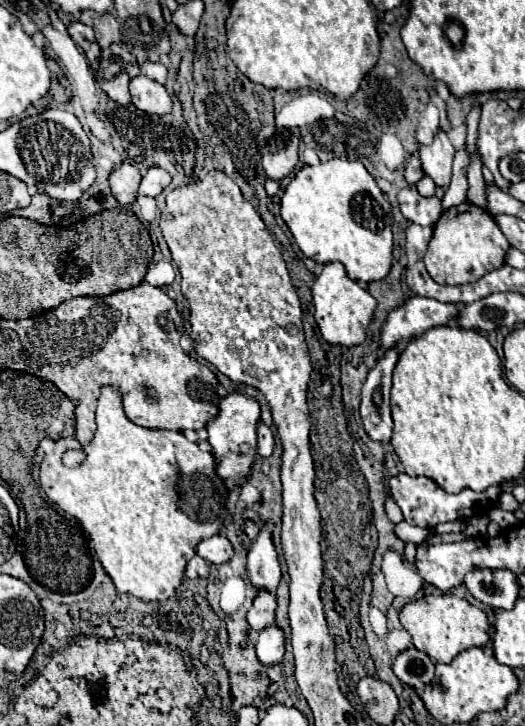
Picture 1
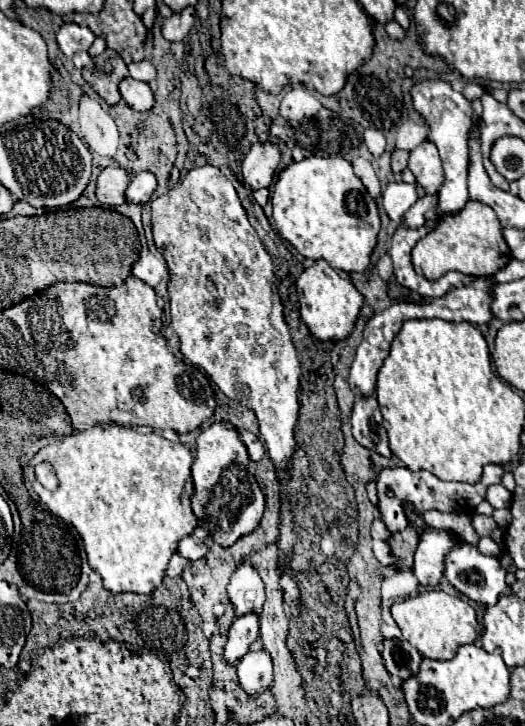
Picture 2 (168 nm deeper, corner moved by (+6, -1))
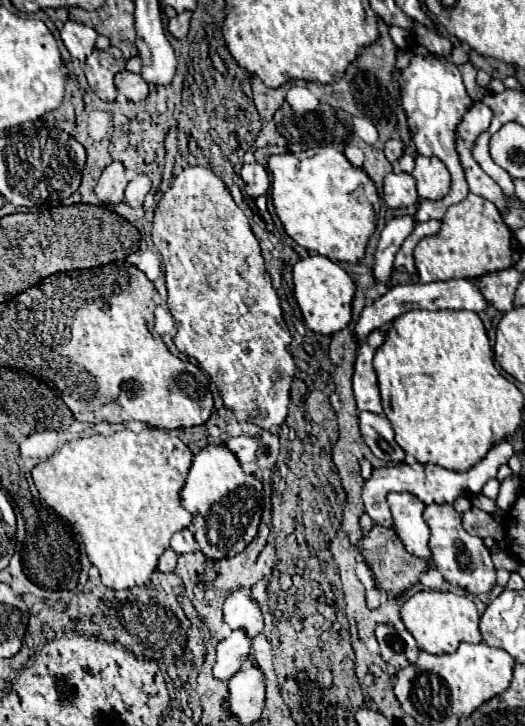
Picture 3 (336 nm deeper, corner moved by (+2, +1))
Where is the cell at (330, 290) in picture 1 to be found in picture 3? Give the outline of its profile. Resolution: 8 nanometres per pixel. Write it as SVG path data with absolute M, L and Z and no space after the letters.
M313 254L293 266L293 282L295 298L303 312L303 320L313 332L333 334L337 330L343 330L351 322L351 300L355 294L355 284L341 266L325 256Z

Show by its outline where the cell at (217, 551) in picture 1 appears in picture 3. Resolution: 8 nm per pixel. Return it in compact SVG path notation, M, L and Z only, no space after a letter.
M181 530L177 534L173 534L171 542L169 542L171 550L175 550L177 554L187 554L187 552L193 552L195 550L195 538L193 538L193 532L191 530Z

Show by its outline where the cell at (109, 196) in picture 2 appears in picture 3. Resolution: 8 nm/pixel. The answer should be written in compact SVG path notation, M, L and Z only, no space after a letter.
M111 162L101 178L97 180L95 186L95 194L101 200L101 204L105 206L117 206L119 202L123 202L123 190L127 186L127 178L125 178L125 168L121 162Z

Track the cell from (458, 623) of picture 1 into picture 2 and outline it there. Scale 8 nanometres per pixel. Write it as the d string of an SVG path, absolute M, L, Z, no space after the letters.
M443 590L423 592L423 594L417 594L415 598L395 602L391 606L391 614L397 626L401 628L403 638L413 648L417 648L423 658L451 660L459 646L473 644L479 636L479 622L477 622L475 610L461 598L445 594Z

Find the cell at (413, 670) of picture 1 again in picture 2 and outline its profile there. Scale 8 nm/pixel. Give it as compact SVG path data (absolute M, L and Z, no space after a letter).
M385 640L383 642L383 652L385 668L391 676L399 676L401 680L407 680L409 676L415 676L421 666L421 654L407 642L407 640Z

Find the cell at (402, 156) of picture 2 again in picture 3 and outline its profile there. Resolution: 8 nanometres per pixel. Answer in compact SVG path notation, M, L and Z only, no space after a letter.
M391 138L391 140L387 140L385 142L385 156L387 156L387 160L389 162L395 162L395 160L399 160L401 158L401 154L403 154L403 144L401 144L401 140L397 140L397 138Z

